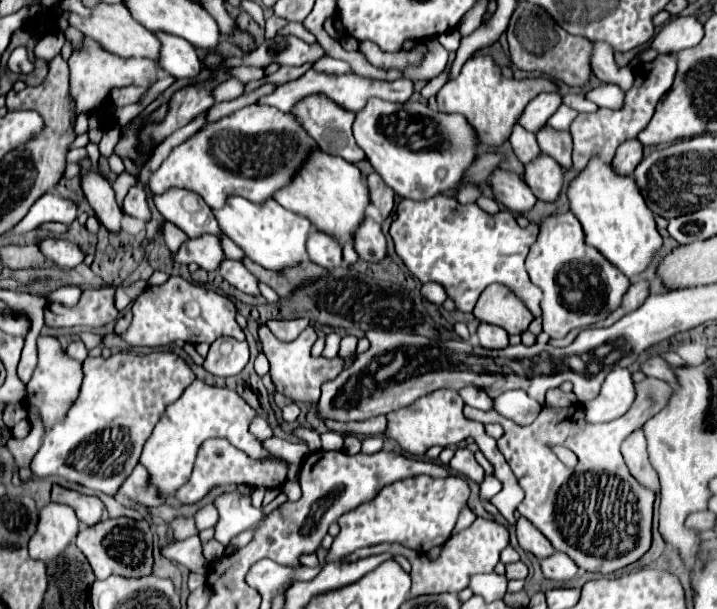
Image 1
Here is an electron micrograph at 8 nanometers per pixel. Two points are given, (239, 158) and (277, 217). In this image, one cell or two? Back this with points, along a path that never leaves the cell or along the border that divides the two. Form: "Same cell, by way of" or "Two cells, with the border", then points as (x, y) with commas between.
Two cells, with the border (212, 209), (222, 209), (226, 205), (226, 200), (230, 196), (235, 195), (243, 196), (257, 203), (273, 199)

